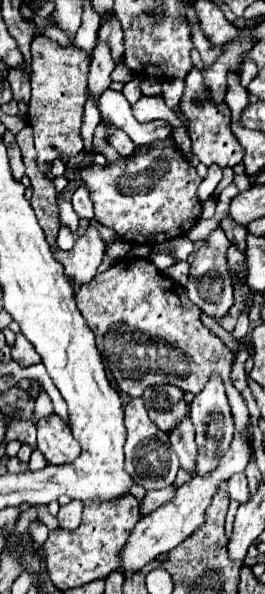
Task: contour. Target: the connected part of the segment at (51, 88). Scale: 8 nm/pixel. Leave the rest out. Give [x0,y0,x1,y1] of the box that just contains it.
[27,34,91,172]

